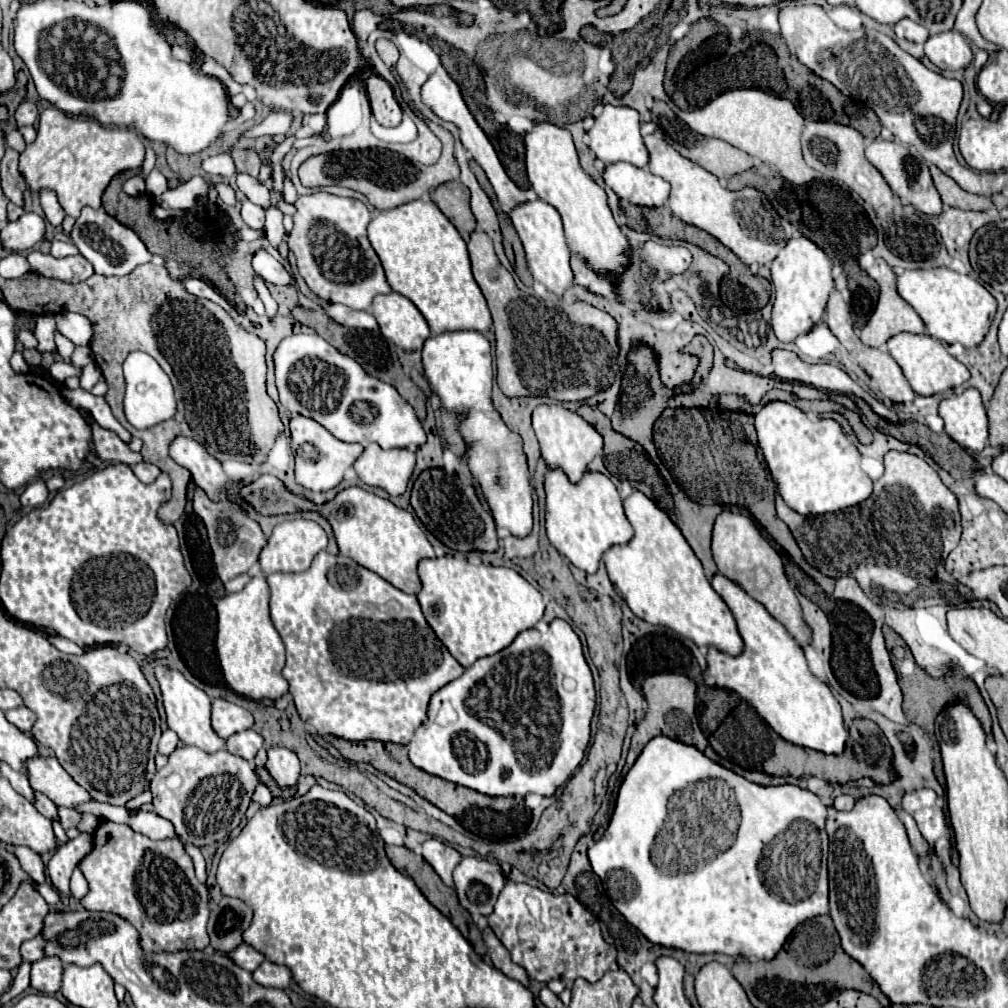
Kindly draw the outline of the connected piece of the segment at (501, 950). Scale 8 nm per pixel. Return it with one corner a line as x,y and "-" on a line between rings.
485,928
485,930
483,930
483,940
485,940
487,954
489,954
493,966
495,966
497,970
501,970
505,976
509,976
509,978
521,982
523,986
529,986
529,978
525,976
525,970
523,970
521,966
517,966
517,964
511,962
511,956
509,956
507,948
497,940
497,936
493,934
491,928

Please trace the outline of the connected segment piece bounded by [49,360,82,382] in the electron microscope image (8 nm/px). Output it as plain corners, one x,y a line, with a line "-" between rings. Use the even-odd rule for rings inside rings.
59,360
59,362
53,362
53,364
51,364
49,372
51,372
51,376
53,376
57,382
63,382
67,376
77,376
80,378
82,369
69,366
69,364
65,364
65,362
61,362
61,360

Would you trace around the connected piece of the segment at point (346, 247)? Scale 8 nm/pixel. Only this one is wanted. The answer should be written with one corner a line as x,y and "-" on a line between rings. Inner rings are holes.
317,190
313,194
299,196
295,200
295,208
295,226
287,244
297,258
299,274
323,302
339,302
353,310
367,310
373,296
391,292
381,262
367,240
365,228
371,214
361,200

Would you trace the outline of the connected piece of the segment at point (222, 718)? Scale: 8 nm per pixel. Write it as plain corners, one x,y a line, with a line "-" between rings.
213,700
213,712
211,712
211,724
213,730
221,738
229,738
231,734
243,732
253,728
253,716
249,710
227,702
227,700

